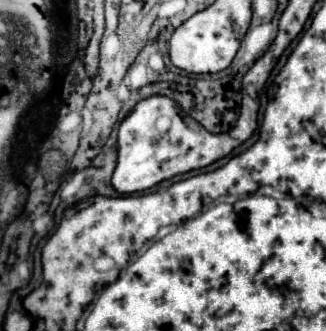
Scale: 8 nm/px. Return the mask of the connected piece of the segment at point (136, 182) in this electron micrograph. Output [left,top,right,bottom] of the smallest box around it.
[112,92,258,194]

